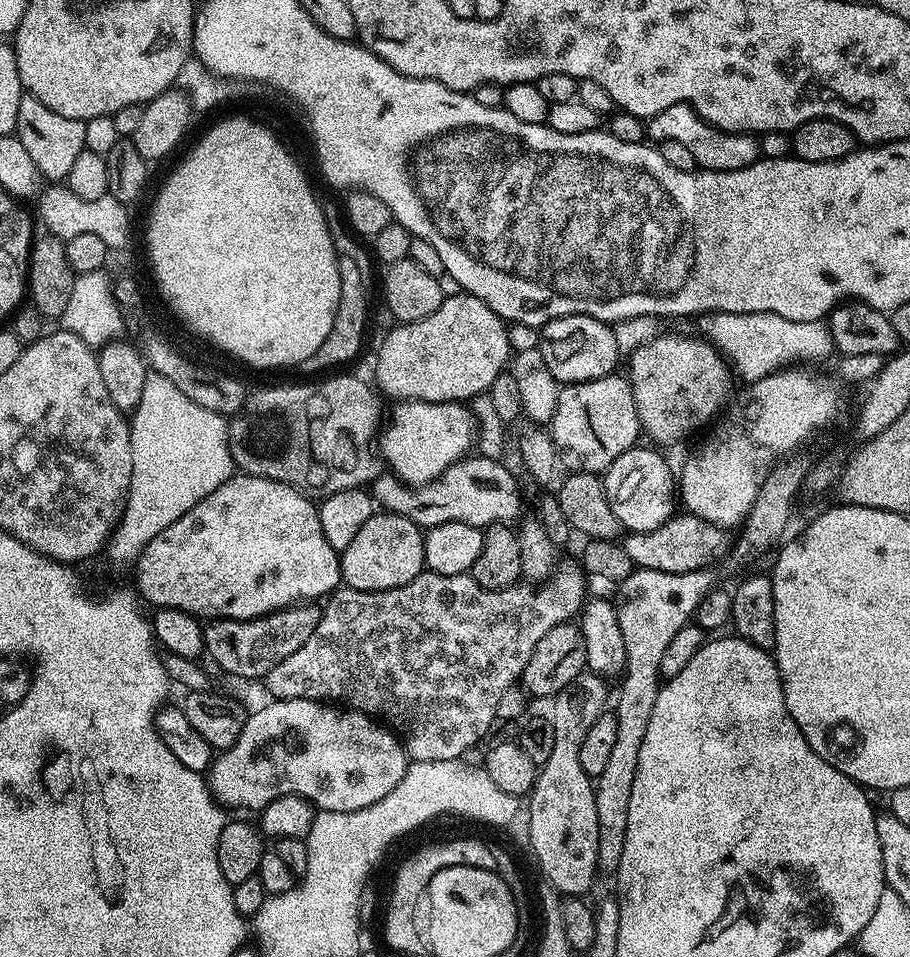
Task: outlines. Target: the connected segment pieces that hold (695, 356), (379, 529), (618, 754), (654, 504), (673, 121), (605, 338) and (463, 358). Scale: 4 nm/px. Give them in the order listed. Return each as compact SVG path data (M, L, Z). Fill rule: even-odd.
M658 336L641 345L630 356L630 383L641 429L664 444L686 439L703 424L711 425L729 399L728 387L733 377L724 358L706 340L695 339Z
M376 510L370 518L366 518L362 530L346 546L346 550L339 553L340 578L347 587L354 590L366 590L367 592L381 592L398 586L406 586L406 582L414 582L418 574L425 571L424 566L424 532L422 528L408 517L398 513Z
M709 566L694 571L670 573L636 568L619 583L620 600L618 599L616 613L622 642L625 643L626 662L619 681L621 684L618 700L614 705L618 722L617 740L614 741L609 762L594 782L599 826L599 866L603 864L604 856L616 856L621 860L638 755L650 724L654 703L657 702L662 687L660 670L663 651L669 646L674 635L678 634L678 630L691 621L702 598L719 585L720 580L715 570L715 567Z
M637 446L626 450L608 467L608 471L603 473L602 479L606 490L606 498L610 502L610 510L614 510L614 514L618 514L621 529L627 530L629 533L658 530L677 511L675 508L676 504L678 508L678 484L674 479L674 472L672 476L667 462L652 448Z
M688 104L666 106L658 114L650 117L646 124L646 136L649 141L663 142L673 140L685 145L694 154L697 165L709 172L729 172L742 170L761 159L760 141L755 135L746 132L724 132L712 124L707 124Z
M563 316L545 324L539 329L539 350L550 366L550 374L561 385L611 376L617 371L616 359L622 356L615 331L605 321L589 316Z
M460 290L455 293L445 295L442 306L438 306L438 310L434 310L434 314L426 314L426 318L422 318L418 322L410 322L409 324L397 323L396 328L392 328L384 336L384 341L380 344L380 349L376 352L376 380L375 383L380 383L379 391L385 397L393 396L393 401L403 402L406 400L425 400L431 404L450 404L453 402L472 402L476 397L485 395L489 391L492 383L499 376L504 376L506 369L510 364L510 357L513 355L511 342L508 340L508 331L505 321L501 320L500 316L489 306L485 300L479 300L468 295L467 292Z

